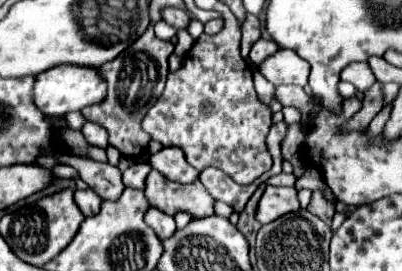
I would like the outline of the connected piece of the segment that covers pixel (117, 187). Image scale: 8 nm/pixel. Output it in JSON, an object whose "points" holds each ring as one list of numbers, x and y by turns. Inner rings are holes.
{"points":[[55,153,53,158,60,163,75,166,79,172,79,178,87,182,87,186,97,192,103,200,119,198,123,192,123,182,121,182,121,170,111,164,101,164,89,158,79,158,79,156,67,153]]}

